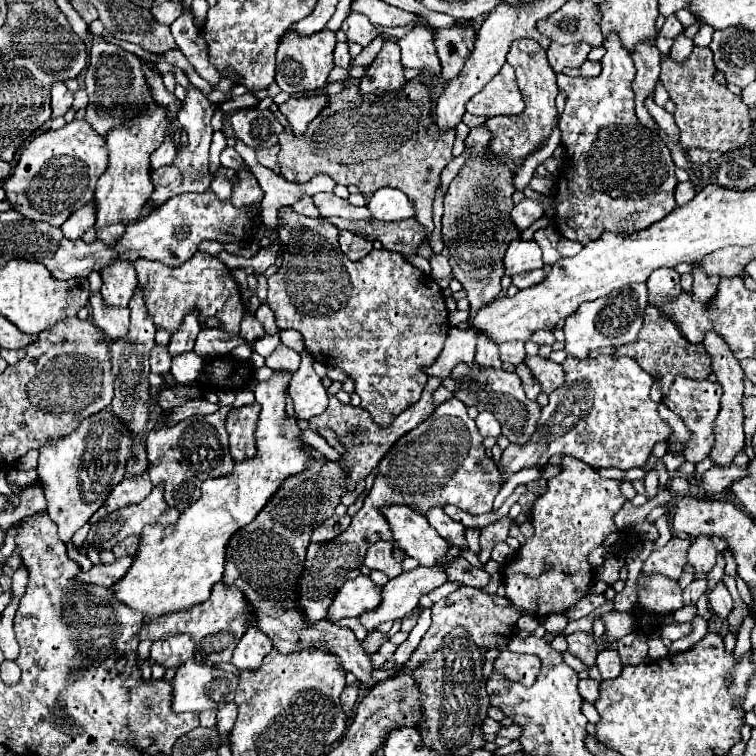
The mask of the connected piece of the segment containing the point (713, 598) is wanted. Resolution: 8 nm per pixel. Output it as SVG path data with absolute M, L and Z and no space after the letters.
M719 582L719 584L713 588L713 592L709 594L709 606L711 606L711 610L713 610L717 616L721 616L721 618L727 618L727 616L731 614L731 610L733 610L733 598L731 598L731 594L729 594L729 590L725 588L723 582Z

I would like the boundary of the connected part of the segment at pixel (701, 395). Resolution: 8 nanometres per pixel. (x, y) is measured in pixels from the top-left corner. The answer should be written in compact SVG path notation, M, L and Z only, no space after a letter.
M677 378L665 396L667 406L683 418L687 428L693 432L693 440L689 440L689 446L685 450L685 458L693 464L707 458L711 446L713 446L713 422L719 412L719 398L721 398L721 384L711 380L689 380L689 378Z

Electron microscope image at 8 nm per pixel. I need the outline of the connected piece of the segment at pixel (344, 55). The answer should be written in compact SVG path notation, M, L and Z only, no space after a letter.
M341 42L337 44L333 62L335 62L335 66L341 66L341 68L347 68L347 66L349 66L349 62L351 62L351 56L349 56L349 48L347 48L347 44L341 44Z

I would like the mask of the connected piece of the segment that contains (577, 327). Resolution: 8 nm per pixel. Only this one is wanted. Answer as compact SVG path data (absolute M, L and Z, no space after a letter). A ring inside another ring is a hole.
M633 284L629 288L619 288L617 292L611 292L609 296L601 300L581 304L577 312L569 316L569 320L565 320L565 326L563 326L567 356L583 360L589 356L589 352L597 348L613 346L613 344L627 344L635 340L641 328L641 322L643 322L645 306L647 306L647 286L645 284ZM597 316L599 316L599 326L597 326Z

